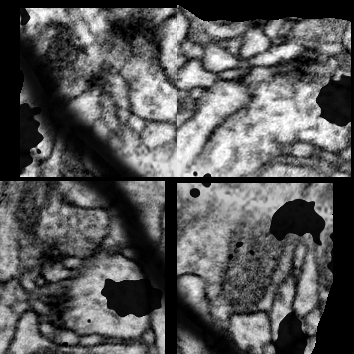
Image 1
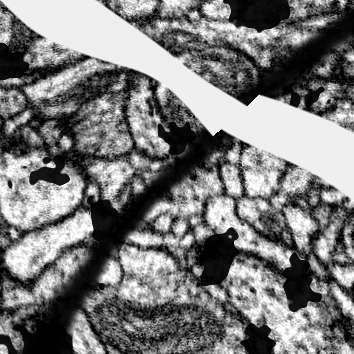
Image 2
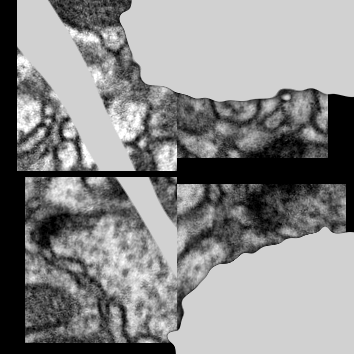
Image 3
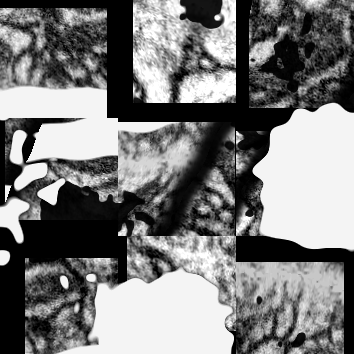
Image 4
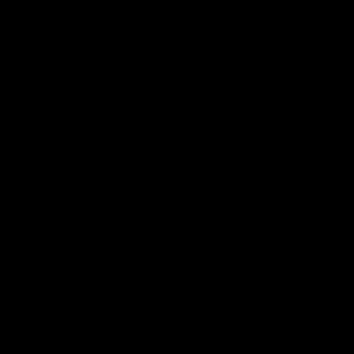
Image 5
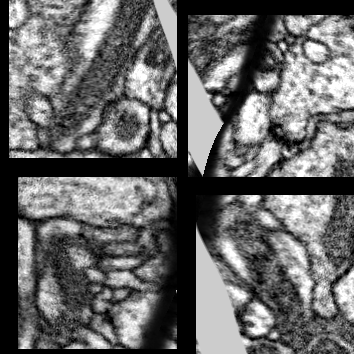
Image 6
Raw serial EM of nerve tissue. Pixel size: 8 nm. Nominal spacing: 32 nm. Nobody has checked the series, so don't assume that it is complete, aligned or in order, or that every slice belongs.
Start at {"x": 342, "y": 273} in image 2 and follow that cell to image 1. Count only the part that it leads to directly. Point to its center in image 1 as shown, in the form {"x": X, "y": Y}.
{"x": 254, "y": 42}

